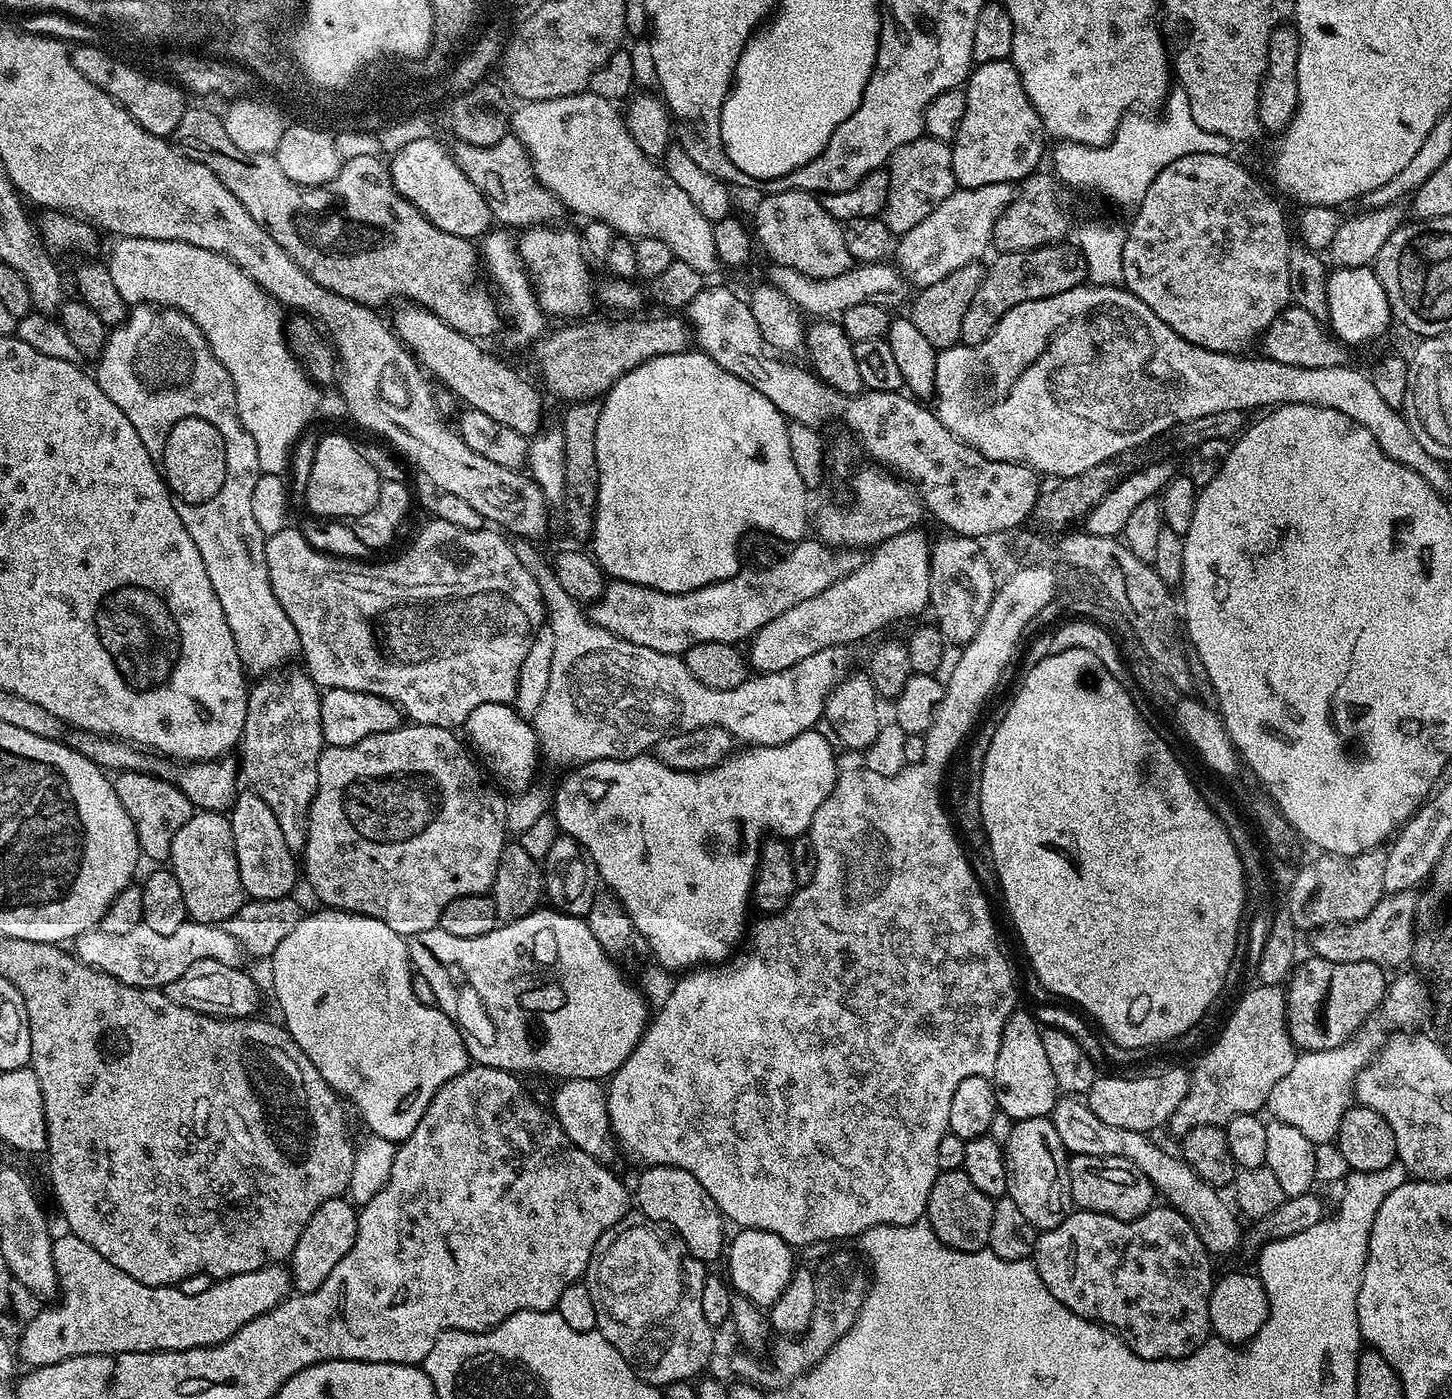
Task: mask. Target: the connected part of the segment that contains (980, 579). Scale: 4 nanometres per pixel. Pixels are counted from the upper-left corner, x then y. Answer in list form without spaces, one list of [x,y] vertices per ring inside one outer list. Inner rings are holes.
[[[943,534],[931,541],[930,558],[930,605],[931,619],[934,621],[945,641],[950,644],[969,644],[978,634],[986,610],[998,587],[998,576],[992,573],[992,564],[986,553],[980,549],[981,541],[970,536]]]

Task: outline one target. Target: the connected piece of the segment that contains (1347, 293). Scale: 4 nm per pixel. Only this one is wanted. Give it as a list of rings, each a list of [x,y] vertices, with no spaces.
[[[1371,267],[1336,268],[1328,274],[1327,323],[1337,340],[1345,345],[1364,344],[1380,336],[1393,323],[1392,307]]]

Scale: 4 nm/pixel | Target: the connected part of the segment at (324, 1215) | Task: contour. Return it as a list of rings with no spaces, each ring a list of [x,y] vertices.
[[[344,1198],[327,1200],[314,1210],[314,1218],[310,1218],[306,1230],[302,1230],[302,1238],[298,1238],[298,1246],[294,1246],[290,1257],[292,1286],[297,1293],[318,1290],[318,1286],[326,1282],[330,1270],[350,1254],[356,1237],[357,1215],[357,1209]]]

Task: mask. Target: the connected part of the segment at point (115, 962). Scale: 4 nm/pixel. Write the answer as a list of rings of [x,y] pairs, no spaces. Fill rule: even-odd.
[[[186,922],[174,930],[174,934],[157,934],[140,924],[127,934],[106,934],[99,930],[83,932],[74,941],[76,959],[99,972],[112,976],[118,982],[135,988],[167,989],[174,978],[182,978],[190,966],[199,960],[222,962],[222,966],[241,967],[245,963],[244,951],[226,934],[222,926]]]

